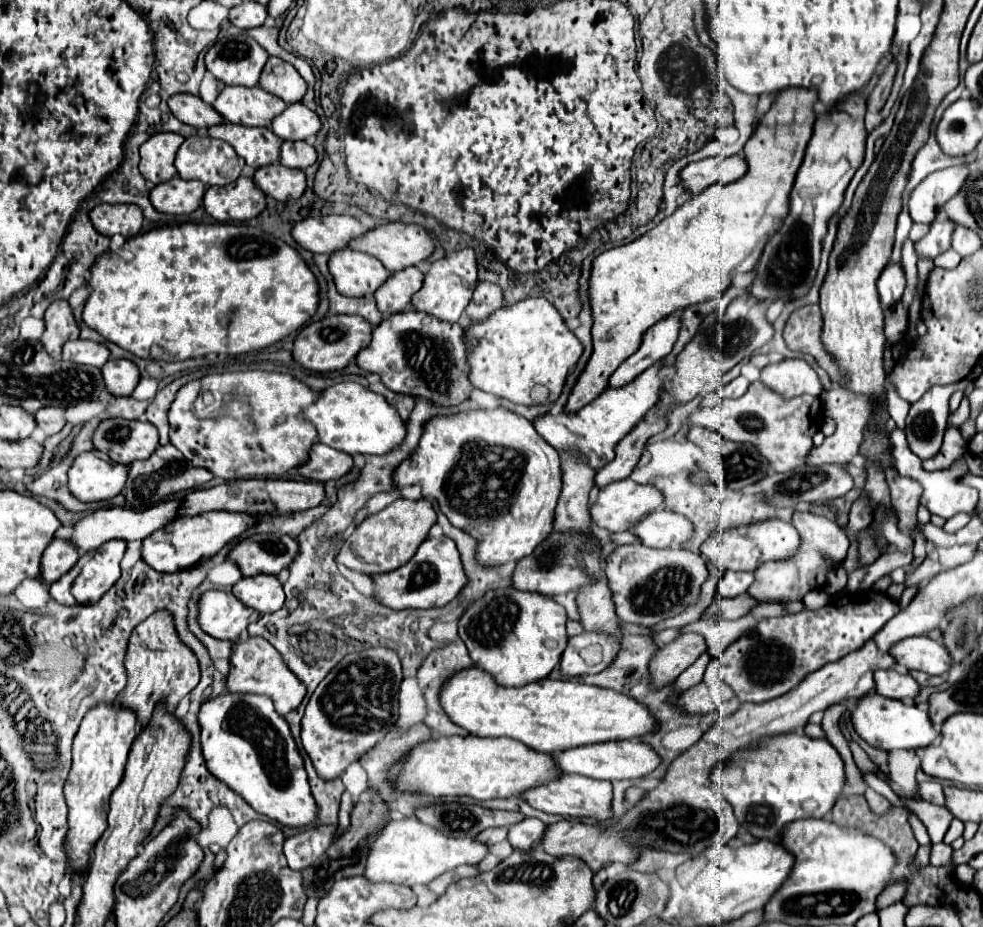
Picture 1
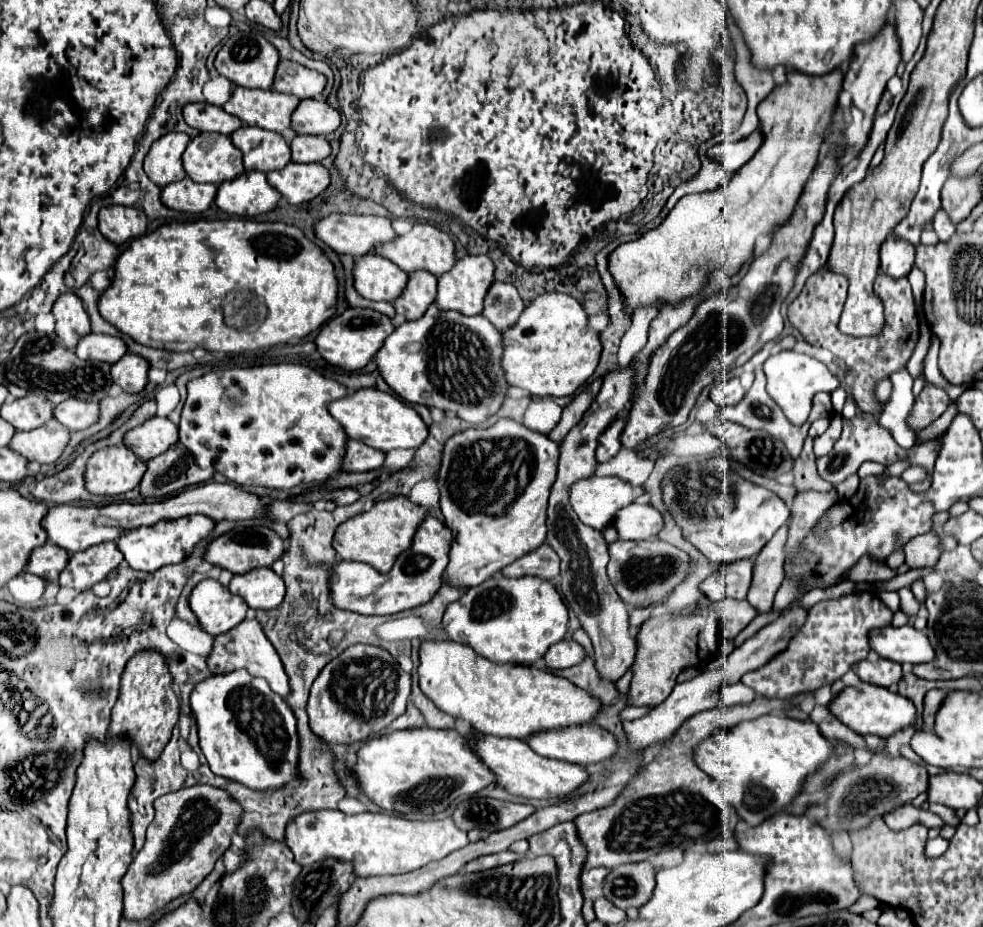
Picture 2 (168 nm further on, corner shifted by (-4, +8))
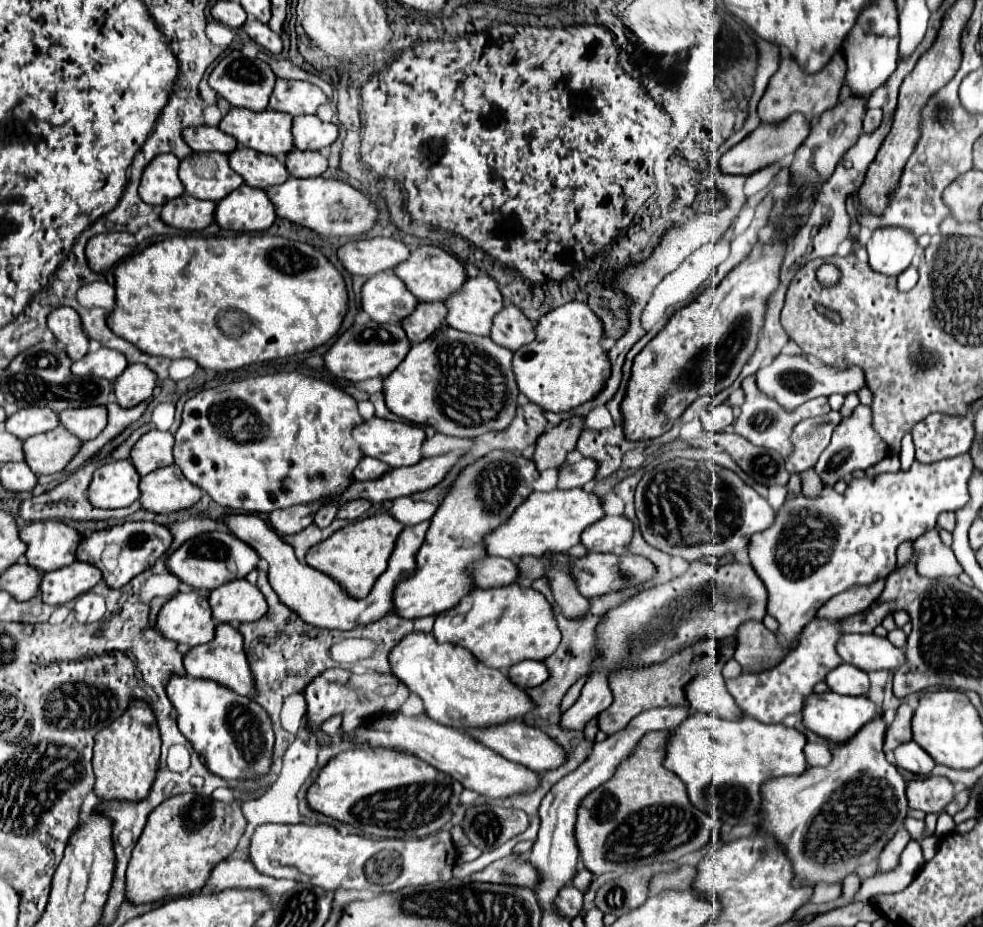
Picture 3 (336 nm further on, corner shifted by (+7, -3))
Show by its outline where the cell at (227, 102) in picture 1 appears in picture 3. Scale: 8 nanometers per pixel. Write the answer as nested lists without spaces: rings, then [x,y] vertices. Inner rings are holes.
[[[230,108],[218,128],[234,136],[240,146],[262,154],[284,156],[294,148],[292,116],[284,116],[282,112],[244,112],[244,108]]]

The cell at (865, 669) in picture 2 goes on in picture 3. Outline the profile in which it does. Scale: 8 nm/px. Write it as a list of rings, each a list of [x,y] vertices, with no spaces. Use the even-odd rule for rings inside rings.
[[[840,664],[834,670],[830,670],[824,682],[832,692],[844,696],[862,696],[870,688],[868,674],[860,668],[852,668],[850,664]]]

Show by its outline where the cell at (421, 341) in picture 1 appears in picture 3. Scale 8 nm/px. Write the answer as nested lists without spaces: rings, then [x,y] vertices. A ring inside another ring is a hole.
[[[444,328],[432,340],[414,344],[404,362],[384,378],[386,406],[396,416],[432,426],[454,438],[476,438],[506,428],[518,408],[518,386],[512,372],[512,352],[490,338]]]

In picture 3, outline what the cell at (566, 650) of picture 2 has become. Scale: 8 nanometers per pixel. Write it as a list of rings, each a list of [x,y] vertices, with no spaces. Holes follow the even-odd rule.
[[[526,660],[524,664],[512,666],[508,670],[508,678],[512,684],[520,688],[532,688],[532,686],[540,686],[548,678],[548,670],[544,668],[542,662]]]

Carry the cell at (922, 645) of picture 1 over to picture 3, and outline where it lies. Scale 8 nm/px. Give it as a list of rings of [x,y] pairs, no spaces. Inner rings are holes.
[[[844,634],[838,638],[836,652],[842,662],[864,672],[894,670],[904,664],[904,650],[892,646],[886,638],[876,634]]]

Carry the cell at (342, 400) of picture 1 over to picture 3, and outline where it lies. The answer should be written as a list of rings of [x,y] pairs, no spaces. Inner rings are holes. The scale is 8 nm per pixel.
[[[370,418],[364,424],[356,426],[352,430],[352,436],[358,440],[362,452],[366,456],[372,456],[376,460],[382,460],[390,464],[390,468],[402,468],[402,466],[414,466],[422,460],[422,444],[426,440],[426,432],[410,422],[392,422],[382,418]]]

